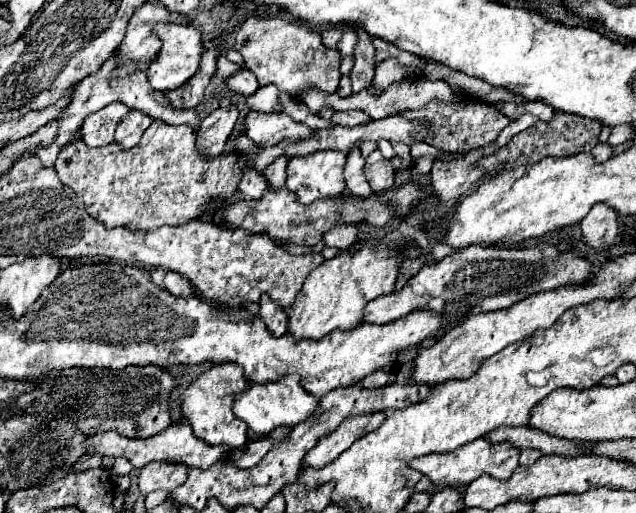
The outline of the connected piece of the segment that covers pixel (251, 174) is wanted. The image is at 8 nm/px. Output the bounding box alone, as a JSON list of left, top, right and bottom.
[238,170,270,200]

